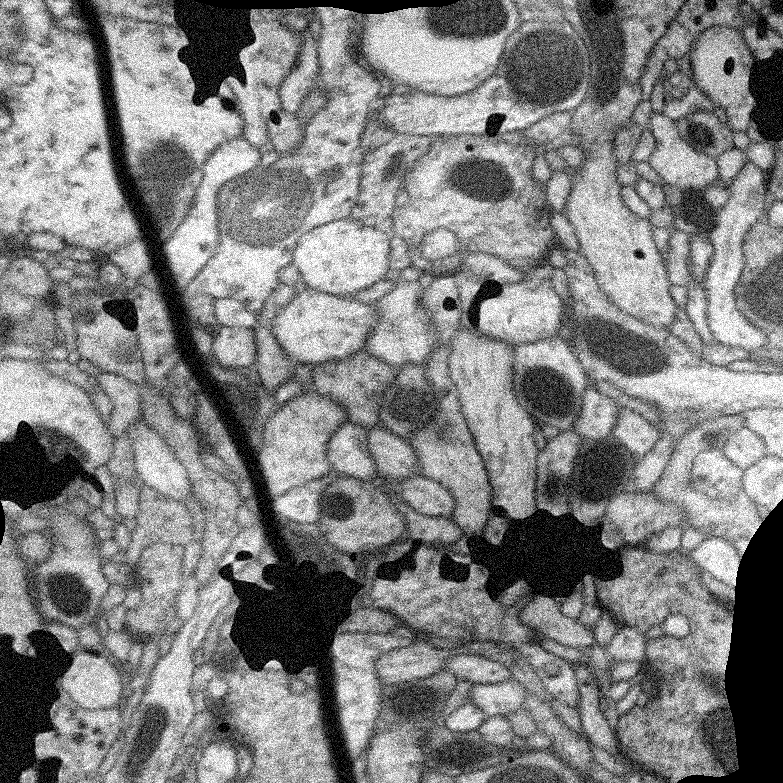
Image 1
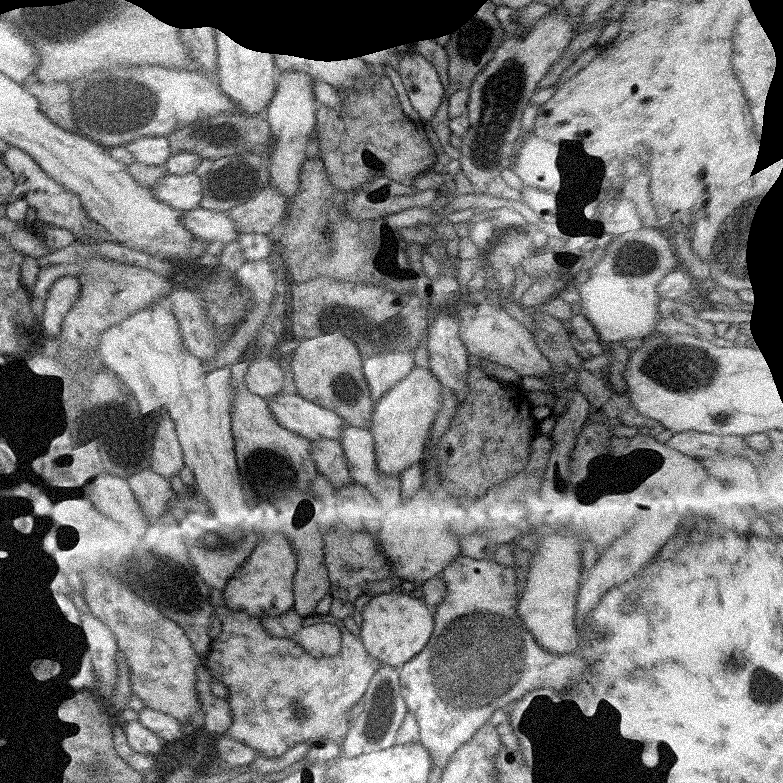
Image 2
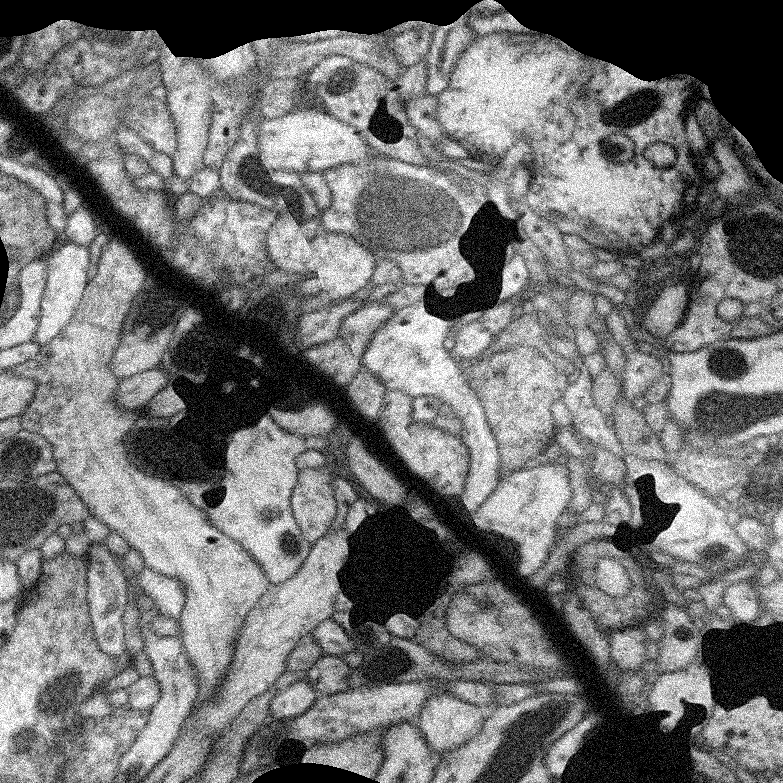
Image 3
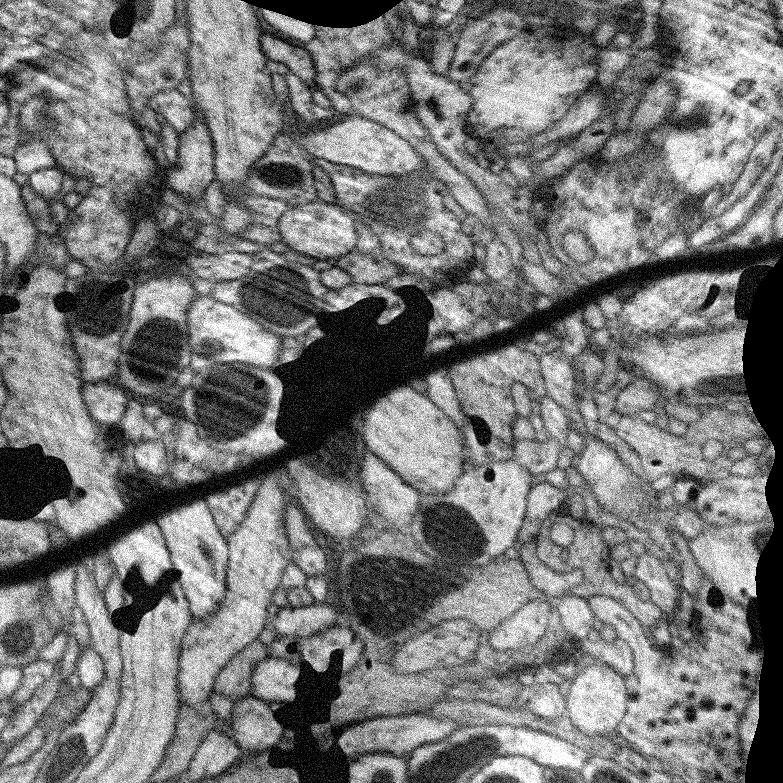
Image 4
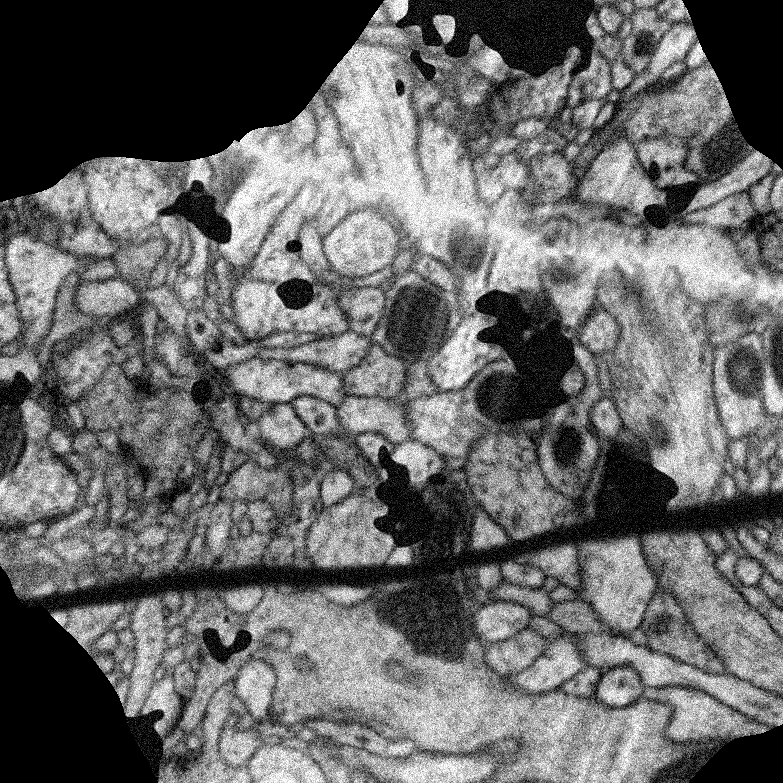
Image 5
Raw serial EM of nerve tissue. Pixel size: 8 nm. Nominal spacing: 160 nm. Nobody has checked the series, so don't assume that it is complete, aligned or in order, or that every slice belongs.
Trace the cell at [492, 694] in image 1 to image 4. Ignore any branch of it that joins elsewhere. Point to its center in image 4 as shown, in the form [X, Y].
[273, 680]

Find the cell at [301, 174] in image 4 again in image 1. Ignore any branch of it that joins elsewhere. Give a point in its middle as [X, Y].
[389, 164]

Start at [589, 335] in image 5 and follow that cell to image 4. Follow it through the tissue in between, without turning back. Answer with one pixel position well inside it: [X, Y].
[104, 403]

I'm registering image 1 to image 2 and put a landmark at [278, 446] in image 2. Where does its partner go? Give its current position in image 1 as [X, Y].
[429, 458]

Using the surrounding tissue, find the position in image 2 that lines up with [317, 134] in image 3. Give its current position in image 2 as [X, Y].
[424, 769]

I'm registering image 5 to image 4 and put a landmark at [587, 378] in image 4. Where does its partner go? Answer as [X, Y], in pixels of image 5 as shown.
[164, 533]

